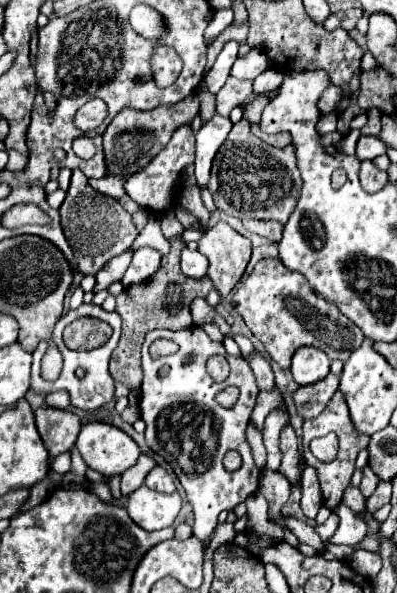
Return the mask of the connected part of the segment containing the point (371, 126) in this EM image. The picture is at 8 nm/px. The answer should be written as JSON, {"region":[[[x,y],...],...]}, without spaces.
{"region":[[[369,109],[367,111],[367,117],[369,117],[369,121],[365,123],[365,127],[361,129],[361,133],[363,135],[379,135],[381,133],[381,111],[377,111],[377,109]]]}

